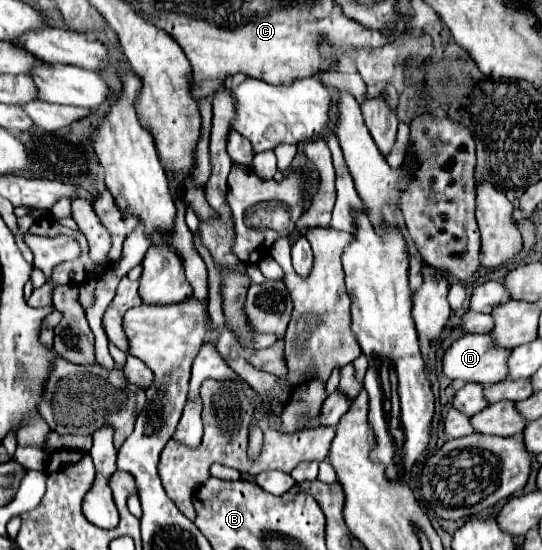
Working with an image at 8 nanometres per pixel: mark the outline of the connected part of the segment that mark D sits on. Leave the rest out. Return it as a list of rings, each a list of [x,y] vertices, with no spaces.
[[[467,334],[455,340],[443,354],[443,374],[451,380],[475,382],[475,384],[495,384],[507,378],[507,358],[509,350],[495,348],[489,334]]]

